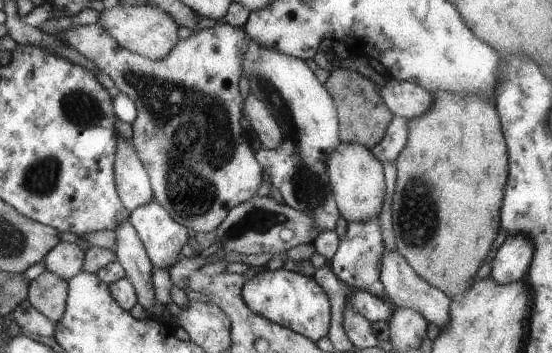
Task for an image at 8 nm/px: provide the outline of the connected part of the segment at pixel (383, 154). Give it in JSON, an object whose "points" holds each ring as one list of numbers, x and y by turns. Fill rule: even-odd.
{"points":[[394,116,392,124,385,131,385,137,376,146,370,148,382,163,395,165,397,162,401,151,409,143,409,121,408,118]]}

